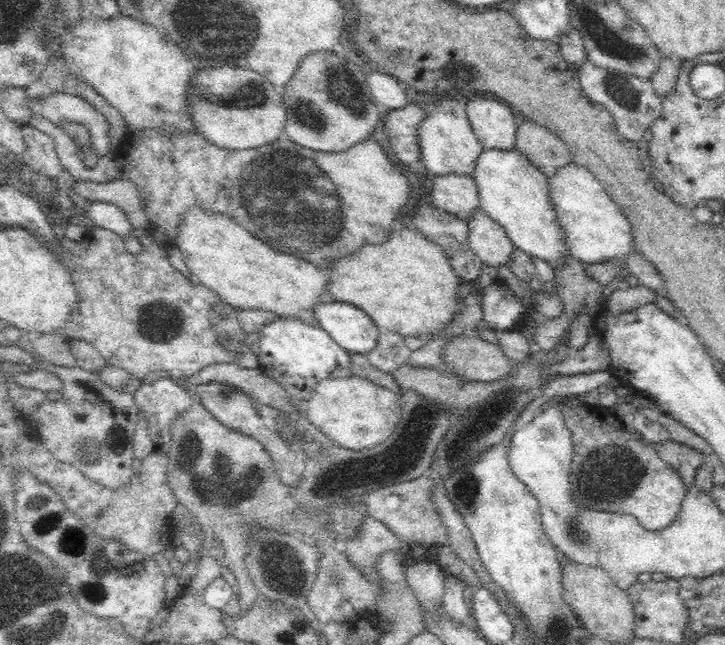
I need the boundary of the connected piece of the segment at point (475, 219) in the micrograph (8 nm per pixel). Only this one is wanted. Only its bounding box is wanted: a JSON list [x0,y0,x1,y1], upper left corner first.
[468,208,518,270]

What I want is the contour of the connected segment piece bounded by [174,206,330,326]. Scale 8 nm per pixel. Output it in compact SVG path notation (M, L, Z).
M198 206L186 210L182 216L182 226L180 226L180 236L174 240L174 246L182 252L184 264L192 276L196 276L206 288L214 290L222 302L232 304L234 308L242 310L258 310L258 312L272 312L276 318L292 316L298 322L318 326L318 320L314 318L316 314L316 304L324 302L324 292L328 288L328 272L316 268L314 264L300 260L296 256L288 256L282 252L272 250L266 242L254 238L250 232L240 228L236 222L222 214L206 214Z

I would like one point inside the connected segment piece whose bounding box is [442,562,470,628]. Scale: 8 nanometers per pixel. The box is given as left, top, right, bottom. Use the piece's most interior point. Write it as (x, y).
(456, 608)

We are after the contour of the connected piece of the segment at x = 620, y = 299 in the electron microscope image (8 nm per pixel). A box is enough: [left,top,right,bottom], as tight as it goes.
[606,286,658,314]

